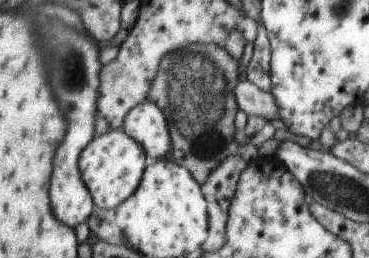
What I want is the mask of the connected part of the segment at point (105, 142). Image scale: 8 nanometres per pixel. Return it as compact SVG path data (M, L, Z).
M123 129L94 136L79 157L81 180L89 190L94 206L111 210L125 202L137 190L145 168L145 157L141 144L133 140L127 132L123 132Z

